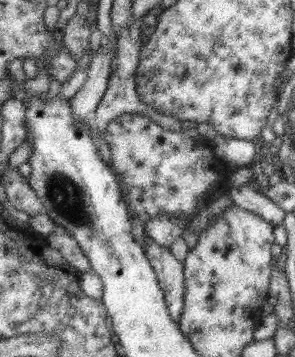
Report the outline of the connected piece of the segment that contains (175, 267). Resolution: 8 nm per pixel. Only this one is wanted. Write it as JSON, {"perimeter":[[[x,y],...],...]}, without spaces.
{"perimeter":[[[148,238],[145,249],[148,261],[154,268],[159,286],[164,291],[165,302],[170,317],[178,323],[181,318],[184,303],[184,274],[183,262],[176,259],[170,248],[158,245]]]}

